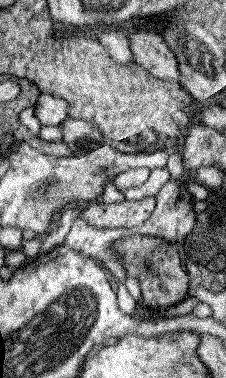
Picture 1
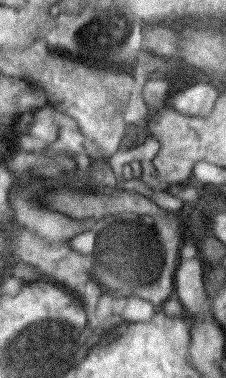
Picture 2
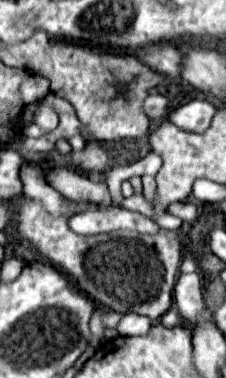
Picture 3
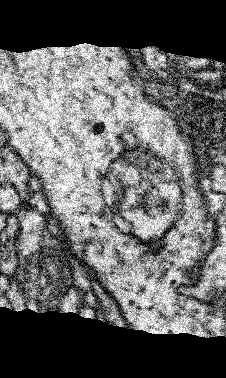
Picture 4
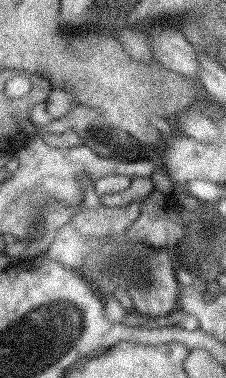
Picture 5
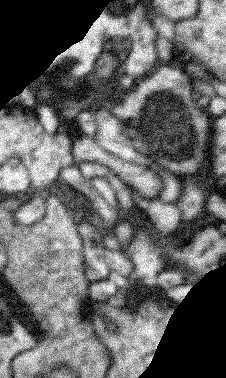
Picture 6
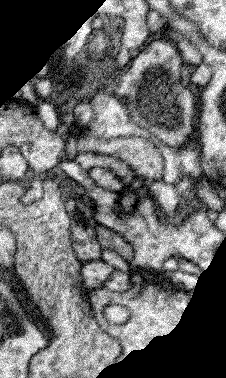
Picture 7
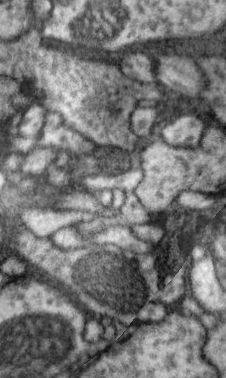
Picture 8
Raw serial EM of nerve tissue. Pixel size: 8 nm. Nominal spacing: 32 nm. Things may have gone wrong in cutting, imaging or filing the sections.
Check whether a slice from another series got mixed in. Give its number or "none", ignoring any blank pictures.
4

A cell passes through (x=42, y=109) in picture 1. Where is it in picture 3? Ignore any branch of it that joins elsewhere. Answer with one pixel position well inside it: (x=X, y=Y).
(x=47, y=119)

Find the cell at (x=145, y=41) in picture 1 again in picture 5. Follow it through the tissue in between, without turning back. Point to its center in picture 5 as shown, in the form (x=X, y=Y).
(x=170, y=47)

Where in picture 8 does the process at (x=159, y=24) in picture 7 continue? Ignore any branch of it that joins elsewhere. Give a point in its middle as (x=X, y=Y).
(x=189, y=306)

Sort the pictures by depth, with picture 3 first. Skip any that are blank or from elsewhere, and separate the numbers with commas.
3, 2, 8, 6, 7, 5, 1

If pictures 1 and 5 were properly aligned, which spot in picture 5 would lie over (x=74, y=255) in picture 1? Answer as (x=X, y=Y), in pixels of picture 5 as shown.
(x=58, y=266)

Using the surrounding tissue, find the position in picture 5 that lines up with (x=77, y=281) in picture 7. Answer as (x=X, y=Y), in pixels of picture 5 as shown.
(x=63, y=87)

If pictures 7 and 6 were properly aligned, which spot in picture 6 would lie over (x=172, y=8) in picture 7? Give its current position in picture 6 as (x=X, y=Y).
(x=180, y=36)

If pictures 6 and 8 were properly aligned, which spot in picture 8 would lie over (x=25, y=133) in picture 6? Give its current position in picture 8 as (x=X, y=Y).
(x=207, y=173)

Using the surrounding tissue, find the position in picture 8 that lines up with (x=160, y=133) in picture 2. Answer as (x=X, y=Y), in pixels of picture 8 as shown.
(x=146, y=160)

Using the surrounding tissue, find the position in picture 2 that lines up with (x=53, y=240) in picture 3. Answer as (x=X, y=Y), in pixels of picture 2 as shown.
(x=54, y=261)

